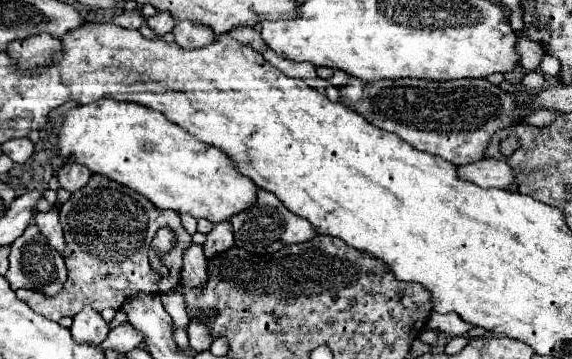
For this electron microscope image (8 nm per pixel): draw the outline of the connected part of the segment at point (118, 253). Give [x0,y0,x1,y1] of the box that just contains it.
[16,175,192,321]

